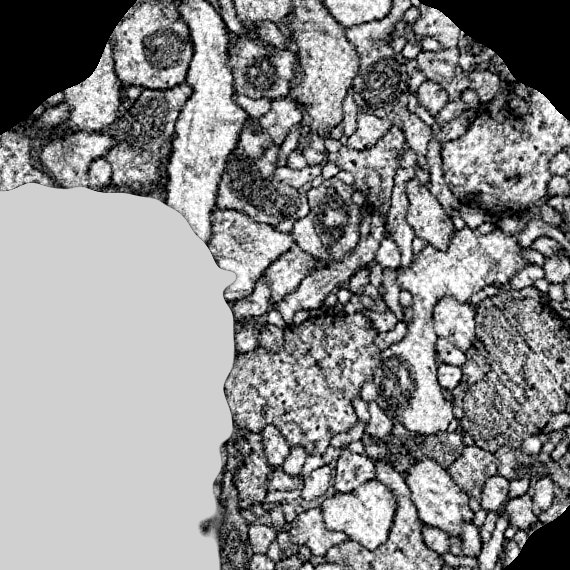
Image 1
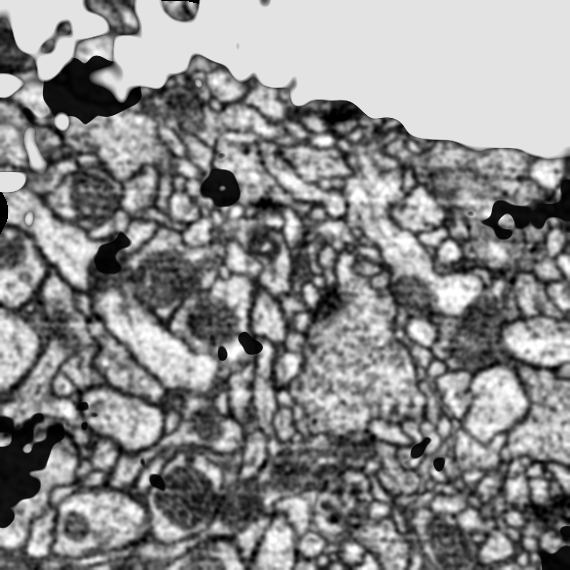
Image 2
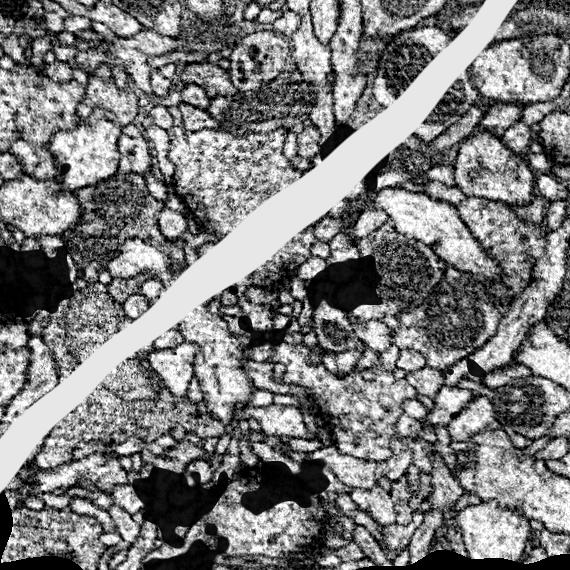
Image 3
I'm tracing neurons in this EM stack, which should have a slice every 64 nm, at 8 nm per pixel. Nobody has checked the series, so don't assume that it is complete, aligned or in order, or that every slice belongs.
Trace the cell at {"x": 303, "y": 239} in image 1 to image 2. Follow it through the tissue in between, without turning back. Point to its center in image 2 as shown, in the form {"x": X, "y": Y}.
{"x": 237, "y": 260}

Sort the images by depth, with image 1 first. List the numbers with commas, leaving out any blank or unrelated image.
1, 2, 3

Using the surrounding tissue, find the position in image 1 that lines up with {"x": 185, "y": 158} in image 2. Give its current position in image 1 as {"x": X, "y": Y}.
{"x": 347, "y": 117}

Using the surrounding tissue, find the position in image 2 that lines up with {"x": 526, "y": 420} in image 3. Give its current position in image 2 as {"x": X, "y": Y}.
{"x": 81, "y": 183}

